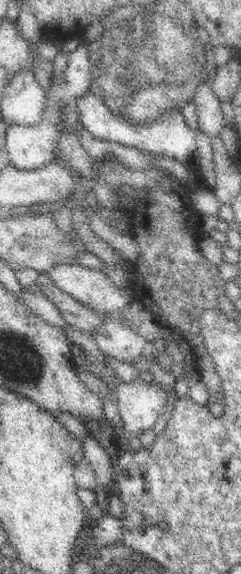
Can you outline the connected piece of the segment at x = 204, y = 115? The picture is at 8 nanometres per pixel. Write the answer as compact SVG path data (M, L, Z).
M210 82L199 83L193 96L196 111L198 111L198 128L213 137L222 130L224 115L222 101L214 94Z

